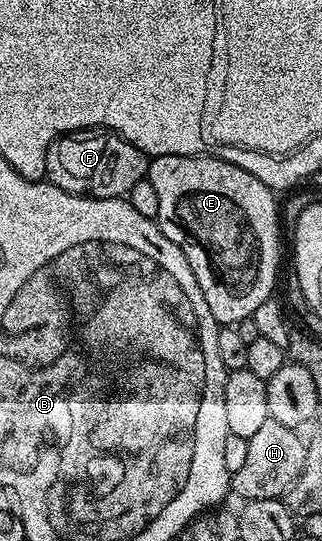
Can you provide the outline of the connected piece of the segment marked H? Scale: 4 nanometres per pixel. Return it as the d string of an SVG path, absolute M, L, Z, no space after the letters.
M268 420L262 423L255 435L248 437L246 460L242 468L230 477L230 489L240 496L241 502L258 499L283 498L288 488L302 475L302 467L306 463L306 441L297 430L286 427L286 423Z

